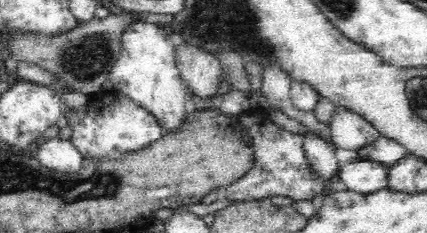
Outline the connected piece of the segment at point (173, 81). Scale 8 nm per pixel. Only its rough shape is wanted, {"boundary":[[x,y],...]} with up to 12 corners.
{"boundary":[[140,21],[121,35],[110,80],[168,131],[188,87],[167,27]]}

